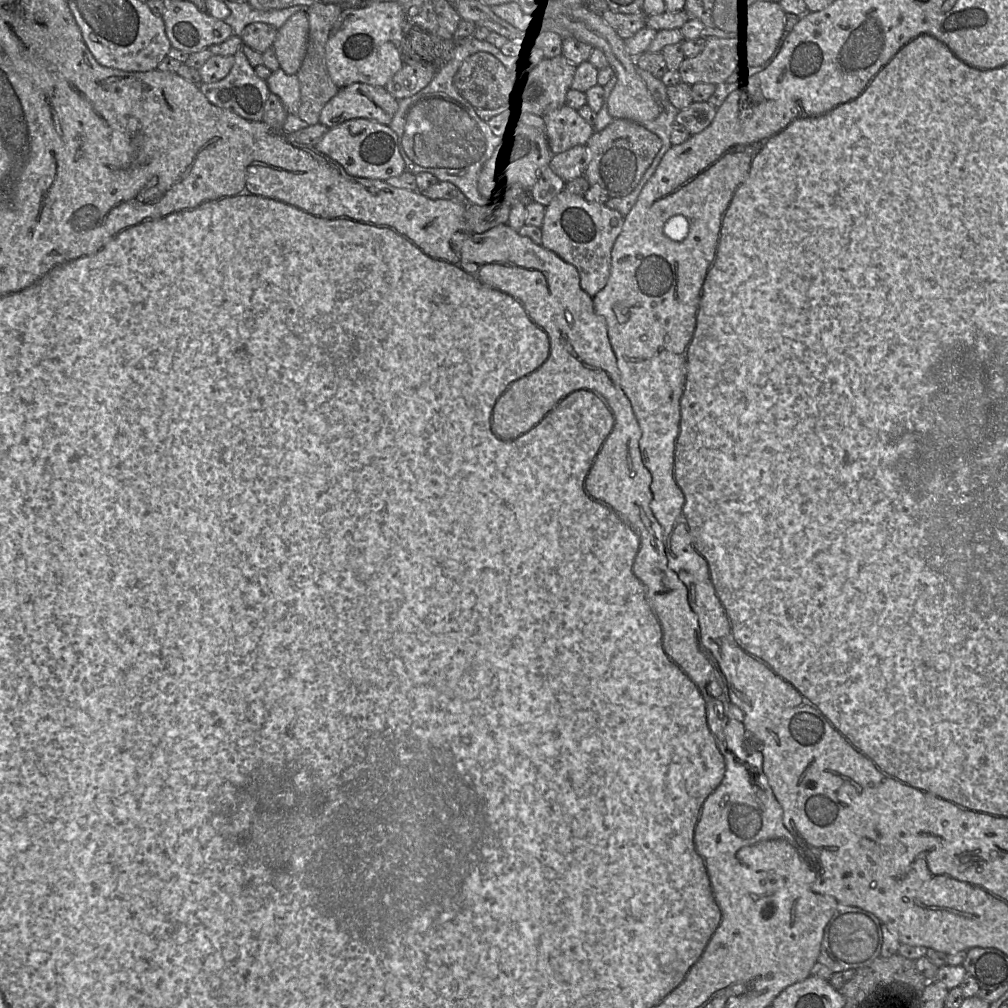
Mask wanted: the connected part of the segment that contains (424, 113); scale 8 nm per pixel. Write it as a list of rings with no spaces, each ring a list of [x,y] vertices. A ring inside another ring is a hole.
[[[473,36],[467,41],[458,41],[454,56],[444,65],[437,67],[437,71],[431,82],[420,92],[413,96],[398,100],[398,108],[388,126],[397,134],[399,139],[399,151],[404,159],[406,171],[415,174],[420,172],[431,173],[439,181],[451,182],[463,194],[465,199],[481,203],[495,195],[484,195],[476,187],[476,178],[479,171],[479,160],[487,143],[493,140],[491,128],[477,116],[475,107],[460,96],[453,85],[453,77],[463,60],[469,55],[484,51],[492,54],[506,66],[506,53],[487,40],[480,40]]]

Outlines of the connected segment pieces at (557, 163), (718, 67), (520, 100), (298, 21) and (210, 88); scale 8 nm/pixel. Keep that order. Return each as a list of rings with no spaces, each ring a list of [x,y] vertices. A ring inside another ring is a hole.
[[[575,146],[552,156],[549,167],[564,182],[584,176],[589,163],[589,151],[585,146]]]
[[[703,37],[702,42],[702,50],[696,56],[684,58],[680,64],[678,72],[684,84],[719,84],[724,69],[738,60],[733,37]]]
[[[562,55],[533,62],[530,70],[533,87],[525,93],[510,96],[510,105],[506,109],[506,119],[516,121],[518,117],[538,115],[561,108],[566,104],[567,92],[576,71],[574,64]]]
[[[305,10],[292,15],[278,30],[273,49],[280,68],[288,75],[297,74],[306,55],[309,20]]]
[[[242,48],[234,54],[234,64],[227,76],[216,82],[202,82],[199,89],[213,105],[232,111],[251,121],[262,121],[265,104],[271,93],[266,80],[256,75]]]

